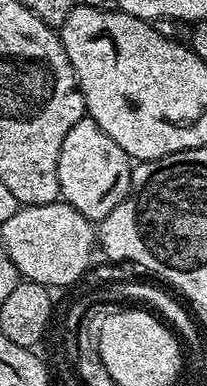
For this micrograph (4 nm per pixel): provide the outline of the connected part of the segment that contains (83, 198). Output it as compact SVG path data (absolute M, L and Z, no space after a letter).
M84 117L67 132L63 148L59 148L59 188L61 198L71 208L75 208L90 222L99 224L129 194L134 163L127 152L95 124L91 117Z

